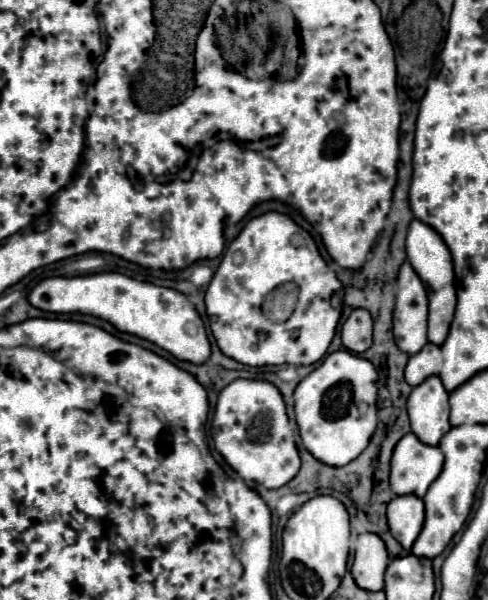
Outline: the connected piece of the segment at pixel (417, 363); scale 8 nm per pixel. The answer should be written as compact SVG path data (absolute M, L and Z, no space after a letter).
M427 344L421 352L409 358L405 368L405 380L411 386L419 386L427 376L437 376L443 366L443 352L435 344Z

